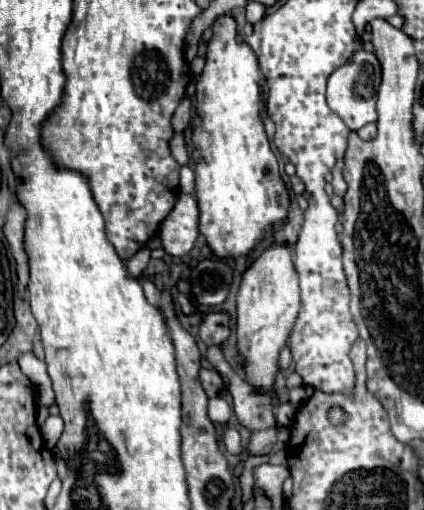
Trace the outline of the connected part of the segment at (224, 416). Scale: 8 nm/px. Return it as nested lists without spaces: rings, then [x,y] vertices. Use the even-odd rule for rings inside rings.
[[[211,398],[209,400],[209,414],[211,414],[213,422],[225,424],[231,416],[231,406],[223,398]]]

